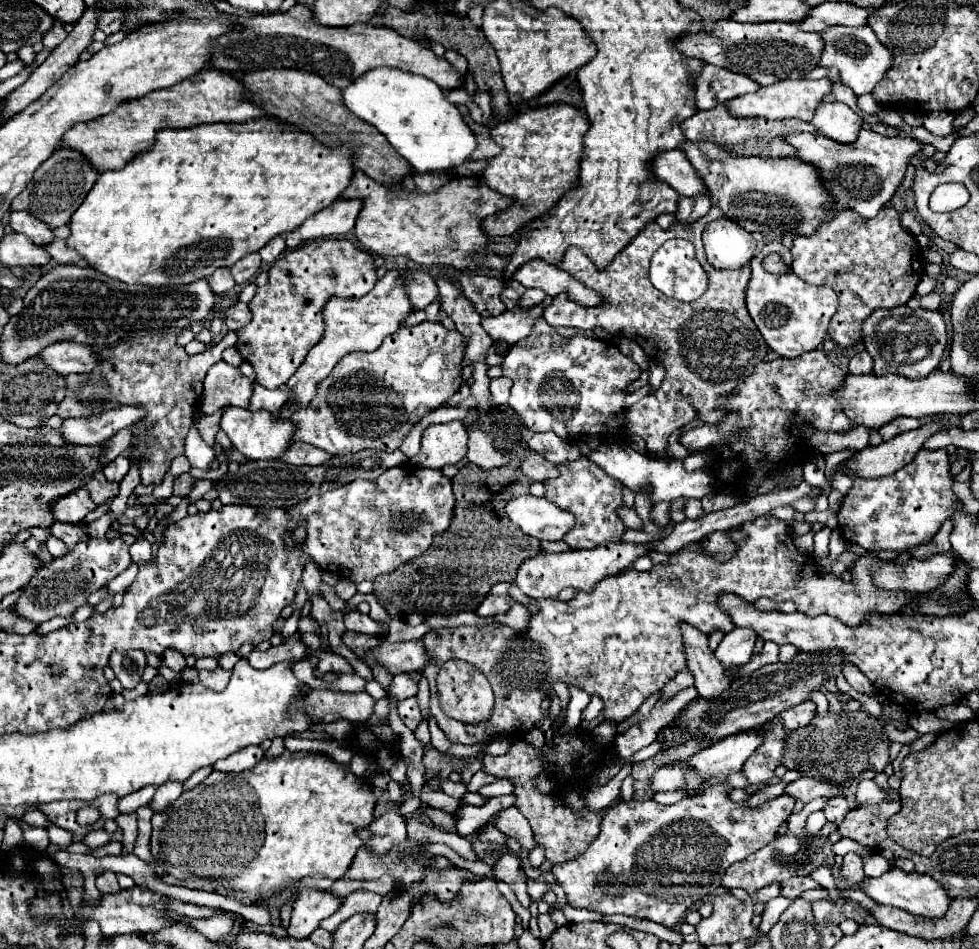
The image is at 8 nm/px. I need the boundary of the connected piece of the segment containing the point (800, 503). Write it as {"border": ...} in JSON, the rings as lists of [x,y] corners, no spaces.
{"border":[[[817,488],[817,494],[813,494],[813,498],[801,498],[797,502],[793,502],[793,508],[799,512],[799,514],[807,514],[807,512],[813,512],[815,510],[815,502],[817,498],[823,494],[821,488]]]}

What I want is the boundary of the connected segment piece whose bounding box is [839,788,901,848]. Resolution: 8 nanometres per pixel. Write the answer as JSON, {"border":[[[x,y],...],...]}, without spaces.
{"border":[[[890,788],[886,789],[895,798],[885,804],[859,806],[853,808],[845,820],[839,824],[839,832],[843,838],[857,840],[868,848],[879,847],[888,838],[886,827],[888,820],[901,810],[900,794]]]}

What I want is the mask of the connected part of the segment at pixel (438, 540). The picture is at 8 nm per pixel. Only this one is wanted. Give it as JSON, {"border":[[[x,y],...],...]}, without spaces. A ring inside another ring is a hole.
{"border":[[[521,462],[483,470],[465,464],[451,480],[455,510],[449,528],[433,538],[429,550],[401,564],[397,570],[375,578],[375,596],[381,604],[391,602],[401,614],[457,614],[475,610],[497,582],[511,582],[525,558],[541,554],[541,542],[521,534],[505,518],[505,502],[517,494],[529,494],[531,480],[521,472]]]}

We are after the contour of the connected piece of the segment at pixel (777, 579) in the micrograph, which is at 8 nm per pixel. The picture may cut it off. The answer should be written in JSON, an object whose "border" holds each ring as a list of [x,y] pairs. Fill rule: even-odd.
{"border":[[[759,516],[759,518],[751,520],[751,522],[745,522],[743,526],[739,526],[739,528],[733,530],[733,538],[735,538],[735,542],[739,544],[739,550],[737,550],[737,554],[735,554],[729,562],[725,562],[725,564],[719,564],[719,562],[715,562],[713,558],[703,556],[703,554],[701,554],[701,548],[693,542],[693,544],[685,546],[683,550],[679,550],[679,552],[675,552],[675,554],[671,556],[671,566],[653,566],[649,572],[627,570],[625,574],[619,574],[619,576],[615,576],[615,578],[605,578],[605,580],[601,580],[601,582],[597,584],[595,592],[589,592],[589,594],[587,594],[587,592],[575,594],[575,598],[573,598],[571,602],[561,602],[561,600],[557,600],[557,598],[541,598],[541,600],[533,600],[533,604],[529,606],[529,610],[533,612],[529,630],[525,630],[525,632],[521,632],[521,634],[515,634],[511,628],[501,626],[501,624],[489,624],[489,626],[459,626],[459,628],[453,628],[453,632],[445,632],[445,634],[429,632],[427,636],[421,638],[421,642],[427,646],[429,654],[435,658],[435,660],[425,668],[425,672],[423,672],[423,674],[427,674],[429,684],[433,684],[431,688],[435,688],[435,676],[437,676],[437,672],[439,672],[439,666],[445,664],[445,662],[451,660],[451,658],[459,658],[459,660],[465,660],[465,662],[473,664],[475,668],[479,668],[479,670],[487,676],[487,680],[491,682],[493,692],[495,692],[495,708],[493,708],[493,716],[491,716],[491,720],[489,720],[487,724],[483,722],[479,724],[465,724],[465,722],[449,720],[449,716],[443,714],[441,710],[431,710],[435,722],[437,722],[439,728],[445,732],[445,736],[449,738],[451,744],[467,744],[467,746],[471,746],[472,744],[483,744],[483,742],[488,740],[494,732],[499,732],[499,730],[507,730],[507,732],[509,732],[509,730],[523,730],[523,732],[529,732],[529,730],[535,726],[535,722],[539,722],[539,720],[545,718],[543,712],[541,712],[541,702],[543,702],[543,698],[545,698],[543,690],[549,690],[549,686],[553,686],[553,684],[559,682],[559,680],[565,682],[565,684],[581,686],[581,688],[583,688],[585,692],[589,692],[589,694],[595,694],[595,692],[601,694],[603,704],[605,704],[605,710],[603,710],[605,718],[607,718],[607,720],[625,720],[625,718],[629,718],[631,714],[635,714],[635,712],[639,710],[639,706],[649,698],[651,692],[661,690],[669,680],[673,680],[673,678],[677,676],[679,670],[685,668],[683,634],[681,634],[681,630],[679,630],[679,624],[681,624],[681,622],[687,622],[687,624],[695,626],[695,628],[701,630],[703,634],[711,634],[711,632],[715,632],[715,630],[721,630],[721,632],[727,634],[727,632],[733,630],[733,622],[731,622],[729,614],[725,614],[725,610],[721,610],[721,608],[717,606],[721,594],[737,594],[739,598],[743,598],[743,600],[749,602],[749,604],[753,604],[753,602],[759,600],[759,598],[771,598],[773,602],[795,602],[797,612],[803,612],[803,614],[809,614],[809,616],[827,614],[827,616],[839,618],[841,622],[845,622],[845,624],[849,624],[849,626],[857,626],[857,624],[861,624],[861,622],[863,622],[869,614],[873,614],[873,612],[879,612],[879,614],[893,614],[893,612],[901,610],[901,606],[903,606],[905,600],[907,600],[907,594],[925,594],[925,592],[929,592],[929,590],[937,590],[937,586],[941,586],[941,582],[945,582],[945,578],[949,578],[949,574],[953,574],[953,566],[957,566],[957,554],[953,554],[953,552],[933,554],[933,556],[925,558],[925,560],[919,560],[919,558],[913,558],[913,556],[909,558],[909,554],[903,552],[903,554],[899,554],[899,562],[905,562],[905,564],[883,562],[881,566],[879,566],[879,560],[877,560],[877,558],[873,558],[871,554],[863,554],[863,556],[857,560],[857,564],[853,566],[853,572],[851,572],[853,578],[851,578],[851,582],[844,582],[841,578],[837,578],[833,573],[821,574],[821,572],[817,572],[817,568],[815,568],[815,558],[813,558],[813,556],[805,556],[805,554],[801,554],[801,552],[795,548],[795,544],[793,544],[793,534],[791,534],[787,522],[783,522],[783,520],[775,518],[775,516]],[[873,566],[879,566],[877,570],[873,570],[873,582],[877,582],[877,586],[881,586],[881,590],[875,588],[873,582],[871,582],[871,568],[873,568]]]}

